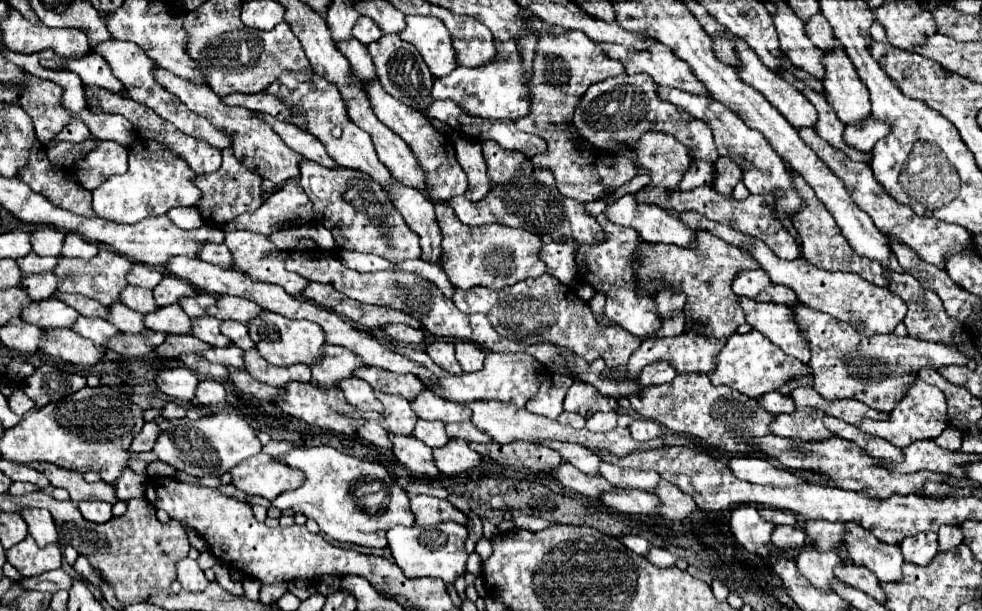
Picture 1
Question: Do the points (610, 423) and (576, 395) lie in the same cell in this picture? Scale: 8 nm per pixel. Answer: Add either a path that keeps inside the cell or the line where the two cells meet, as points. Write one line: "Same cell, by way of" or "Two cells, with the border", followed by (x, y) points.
Two cells, with the border (587, 418), (590, 418), (597, 412), (609, 412), (615, 408)

